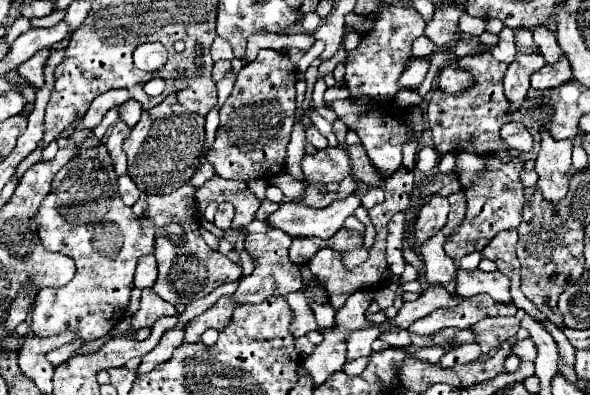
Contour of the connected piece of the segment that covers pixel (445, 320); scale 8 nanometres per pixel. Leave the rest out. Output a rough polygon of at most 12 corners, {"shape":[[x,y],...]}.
{"shape":[[472,296],[454,308],[430,312],[408,328],[434,334],[468,329],[486,316],[514,316],[514,304]]}

